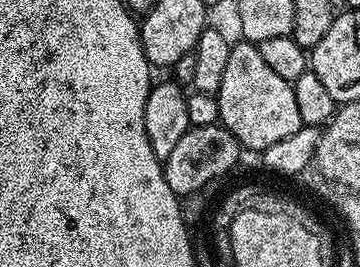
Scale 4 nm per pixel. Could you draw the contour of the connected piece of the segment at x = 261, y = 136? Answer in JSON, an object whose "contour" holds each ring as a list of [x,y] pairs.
{"contour":[[[240,41],[233,45],[231,57],[227,57],[227,69],[223,72],[223,85],[217,90],[219,101],[220,124],[234,135],[246,152],[260,153],[267,145],[275,145],[275,141],[283,141],[283,137],[291,137],[302,127],[299,109],[295,105],[295,93],[292,82],[283,80],[263,61],[258,44]]]}

